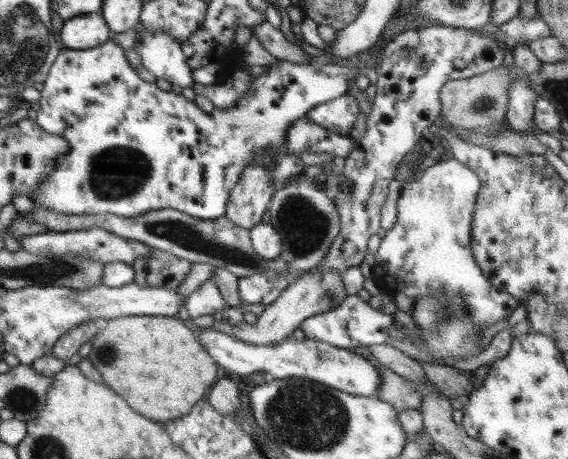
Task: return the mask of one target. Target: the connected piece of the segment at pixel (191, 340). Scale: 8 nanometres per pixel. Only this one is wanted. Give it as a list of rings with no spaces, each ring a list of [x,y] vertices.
[[[125,315],[110,319],[107,327],[92,337],[91,352],[85,358],[97,368],[105,383],[125,397],[137,411],[159,424],[183,417],[200,400],[205,391],[222,376],[223,371],[200,344],[194,331],[187,328],[179,317],[157,315]]]

